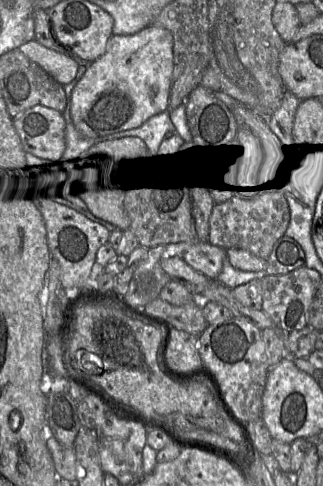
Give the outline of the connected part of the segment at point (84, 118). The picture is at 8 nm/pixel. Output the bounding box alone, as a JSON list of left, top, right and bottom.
[71,25,173,139]

